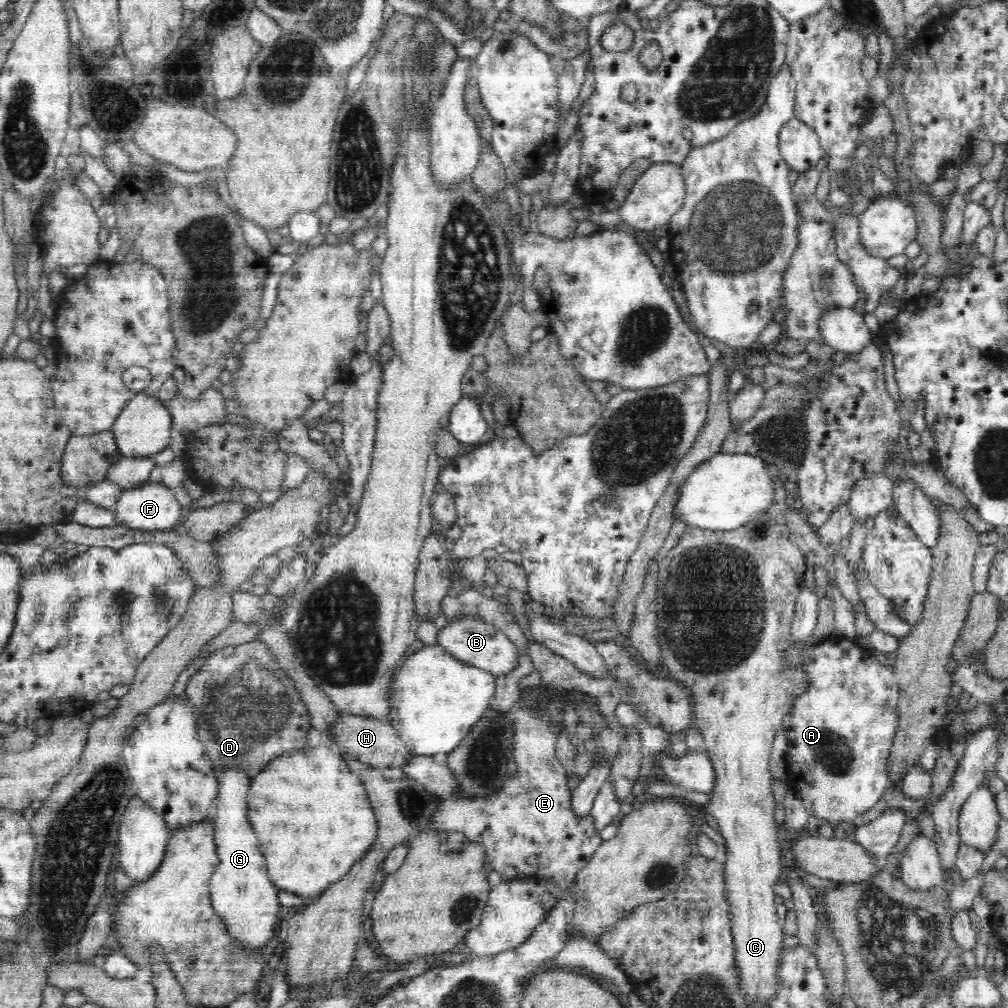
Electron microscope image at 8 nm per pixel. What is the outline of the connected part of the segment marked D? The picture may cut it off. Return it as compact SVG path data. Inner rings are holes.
M256 638L250 640L250 642L219 648L212 652L204 663L205 665L187 682L187 688L183 693L183 696L186 697L186 701L194 707L194 715L196 715L198 728L198 739L200 739L204 747L206 747L205 756L212 760L213 768L215 768L218 777L224 770L228 770L228 768L239 768L239 770L243 770L249 775L252 782L262 770L266 769L266 766L269 765L270 761L273 761L276 757L282 756L284 753L302 749L306 746L306 735L312 726L310 717L305 709L305 702L302 702L302 698L299 697L299 694L295 690L295 686L291 682L291 678L278 666L273 654L263 642L260 642Z

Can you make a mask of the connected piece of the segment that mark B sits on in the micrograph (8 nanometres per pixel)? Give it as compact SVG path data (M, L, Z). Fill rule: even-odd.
M466 615L454 618L440 629L435 644L441 646L454 658L470 666L487 670L496 676L509 673L517 665L516 660L519 656L517 646L510 642L510 639L501 630L498 630L497 626L492 626L478 617L467 617Z

